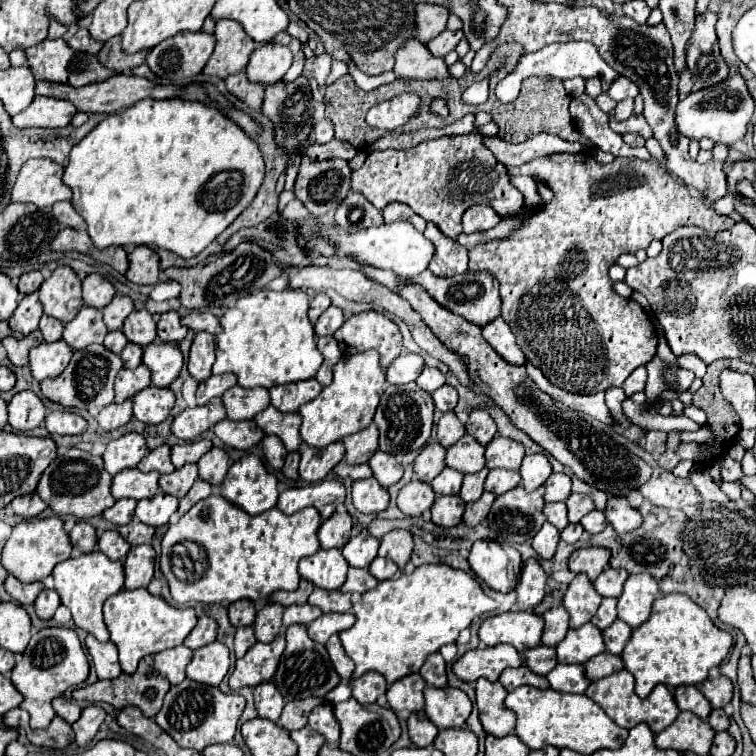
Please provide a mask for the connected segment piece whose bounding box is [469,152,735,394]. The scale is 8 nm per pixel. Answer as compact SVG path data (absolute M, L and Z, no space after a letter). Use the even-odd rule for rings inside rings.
M579 152L579 154L549 154L549 156L536 158L529 162L529 164L521 166L521 168L509 168L509 172L511 174L527 174L527 176L537 174L543 180L543 183L547 184L555 192L555 198L549 204L543 204L543 208L537 214L533 214L529 220L525 220L523 226L517 232L513 232L509 238L491 240L487 244L471 248L469 250L469 270L471 272L487 270L489 274L493 274L497 278L497 282L501 286L501 300L503 300L501 316L503 316L503 320L511 326L513 334L517 336L517 344L521 346L521 350L527 356L527 360L531 364L535 364L537 368L541 368L541 372L555 386L559 386L559 388L563 388L567 392L577 392L577 394L605 392L611 386L621 386L625 382L625 378L637 366L647 364L655 356L655 350L657 350L657 330L651 324L647 312L635 300L627 300L627 298L623 298L623 296L619 296L619 294L613 292L613 282L611 282L611 278L607 274L611 262L615 262L617 256L623 254L623 252L635 252L639 248L647 248L647 244L653 238L663 240L663 236L667 232L673 232L679 226L699 226L699 228L709 230L709 232L721 232L721 230L729 230L735 224L735 220L729 218L729 216L721 216L715 210L707 208L705 202L695 192L691 194L689 188L685 188L685 184L681 184L681 180L675 180L669 172L665 172L663 168L659 168L655 162L647 162L647 160L639 160L639 158L615 158L611 164L599 164L589 152Z

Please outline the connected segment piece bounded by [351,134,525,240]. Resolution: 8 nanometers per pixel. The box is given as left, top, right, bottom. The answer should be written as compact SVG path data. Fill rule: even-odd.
M465 134L465 136L443 136L437 140L425 140L417 148L411 150L375 150L367 156L365 164L353 172L351 190L363 194L375 208L383 208L389 202L403 202L413 208L421 218L433 220L439 230L457 238L461 234L461 216L473 204L489 204L501 218L513 218L523 214L525 202L523 194L507 180L507 168L485 148L481 134Z

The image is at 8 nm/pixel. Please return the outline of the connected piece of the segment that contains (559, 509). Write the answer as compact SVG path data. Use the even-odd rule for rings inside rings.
M553 502L553 504L545 504L545 516L547 516L547 520L553 524L553 526L557 526L559 530L563 530L569 522L567 522L567 508L565 508L565 504L563 502Z

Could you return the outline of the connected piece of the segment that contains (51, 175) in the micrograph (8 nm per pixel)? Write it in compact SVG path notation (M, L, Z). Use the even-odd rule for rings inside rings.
M49 158L27 160L11 192L11 202L31 202L39 208L53 206L59 200L71 200L73 192L61 180L65 168Z

